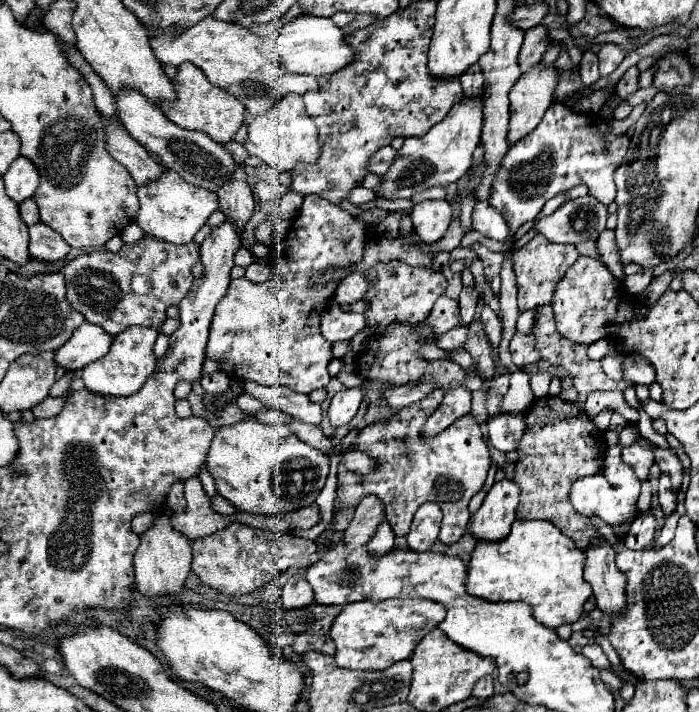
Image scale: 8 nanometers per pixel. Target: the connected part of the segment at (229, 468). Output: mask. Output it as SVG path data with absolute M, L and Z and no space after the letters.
M247 418L215 432L207 454L207 468L215 476L217 494L229 500L237 510L283 516L315 502L325 486L329 460L293 436L289 426L259 424L253 418Z

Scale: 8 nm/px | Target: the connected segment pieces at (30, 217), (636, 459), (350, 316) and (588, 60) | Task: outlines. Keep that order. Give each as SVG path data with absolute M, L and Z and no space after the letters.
M33 198L25 200L19 204L19 214L21 214L21 220L31 226L31 224L37 224L39 222L39 210L37 210L37 204Z
M635 442L635 444L627 446L627 448L623 448L623 462L627 462L635 470L635 474L639 476L641 482L647 480L649 468L655 464L655 454L653 454L655 448L657 446L649 444L649 442L647 444Z
M329 304L329 310L321 314L321 334L329 342L339 342L339 340L351 340L355 334L359 334L365 328L365 318L363 314L355 312L345 312L341 310L339 304Z
M591 49L583 52L579 74L581 74L581 82L585 84L585 88L595 84L601 78L599 76L598 64L598 56Z

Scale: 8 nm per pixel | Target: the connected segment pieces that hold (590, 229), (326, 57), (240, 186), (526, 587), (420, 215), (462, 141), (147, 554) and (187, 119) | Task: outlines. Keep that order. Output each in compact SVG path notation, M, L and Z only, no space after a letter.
M593 196L565 202L553 216L535 222L539 234L557 244L595 242L605 230L607 208Z
M303 14L277 32L275 52L289 72L327 76L349 66L349 62L355 60L355 52L349 44L345 44L345 36L345 30L337 28L331 18L313 18Z
M237 166L233 180L219 188L217 196L219 196L219 208L225 214L225 218L237 228L239 234L243 234L243 228L253 214L255 202L241 166Z
M515 520L511 534L501 542L477 542L467 568L467 592L487 602L523 600L533 606L535 618L557 628L573 624L583 614L591 586L583 578L585 554L569 536L545 520Z
M447 200L421 202L409 214L413 218L415 232L421 236L425 244L439 242L453 220L453 210Z
M463 98L457 106L451 108L445 120L429 130L429 134L421 138L407 138L403 146L397 150L397 158L393 158L393 166L381 178L381 186L377 186L375 198L395 200L405 198L409 200L413 194L433 188L433 186L447 186L457 182L469 168L475 148L479 146L479 134L483 126L483 102L485 98Z
M155 510L155 526L149 528L145 534L141 534L141 546L135 552L135 586L137 590L151 598L151 596L167 596L167 594L179 594L185 586L185 580L191 572L191 560L193 550L189 538L173 530L171 526L171 512L169 510Z
M183 62L179 66L179 74L175 76L173 86L177 92L177 100L161 104L161 110L169 116L173 124L187 128L187 130L201 130L219 144L233 140L233 136L237 134L237 130L241 128L245 120L245 106L233 94L211 84L207 76L203 74L203 70L191 62Z

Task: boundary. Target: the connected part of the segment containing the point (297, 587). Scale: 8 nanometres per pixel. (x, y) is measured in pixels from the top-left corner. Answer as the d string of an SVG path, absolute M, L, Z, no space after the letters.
M301 574L291 576L285 590L283 590L283 606L285 606L285 610L305 608L311 602L313 602L313 596L311 596L309 582Z

